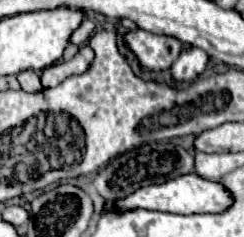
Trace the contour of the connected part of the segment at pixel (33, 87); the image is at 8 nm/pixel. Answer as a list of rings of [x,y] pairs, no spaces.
[[[23,71],[17,75],[19,83],[21,83],[21,89],[27,91],[27,93],[37,93],[41,91],[41,81],[39,81],[39,75],[35,71]]]

